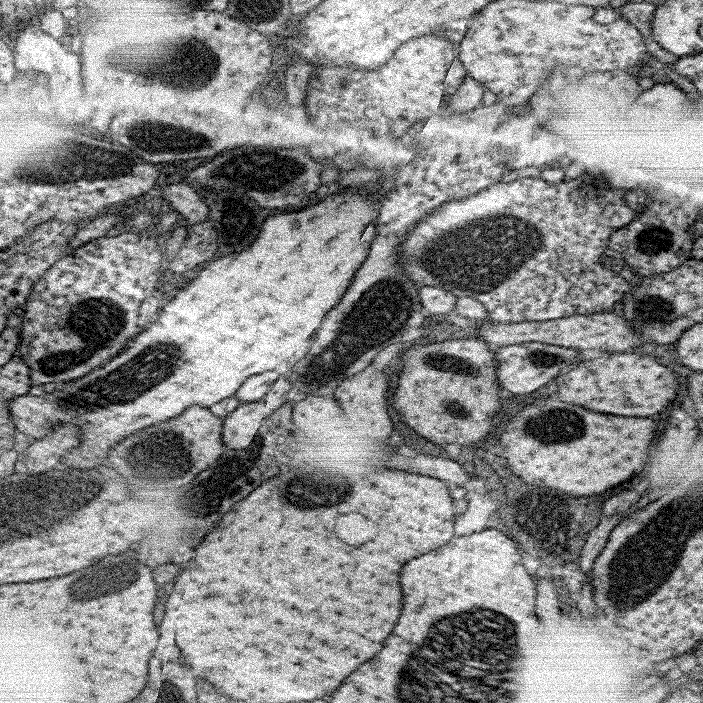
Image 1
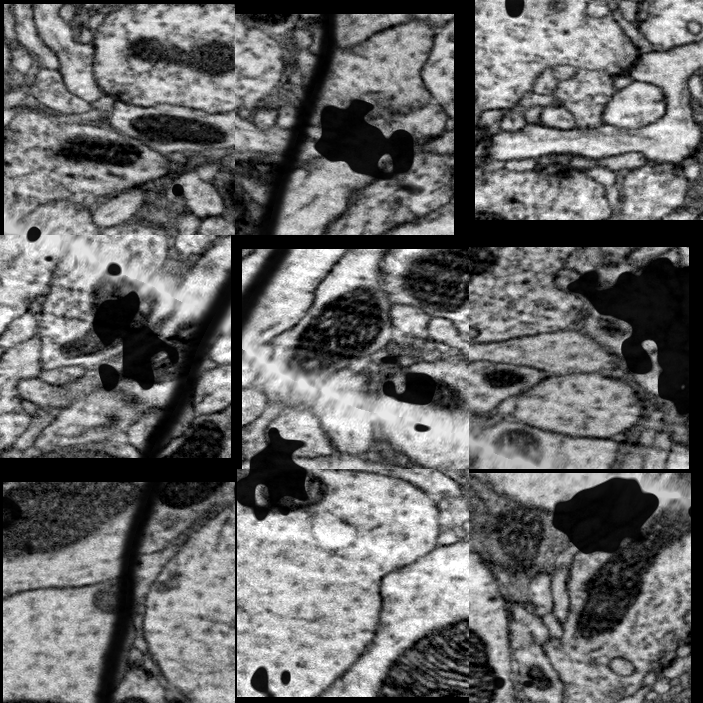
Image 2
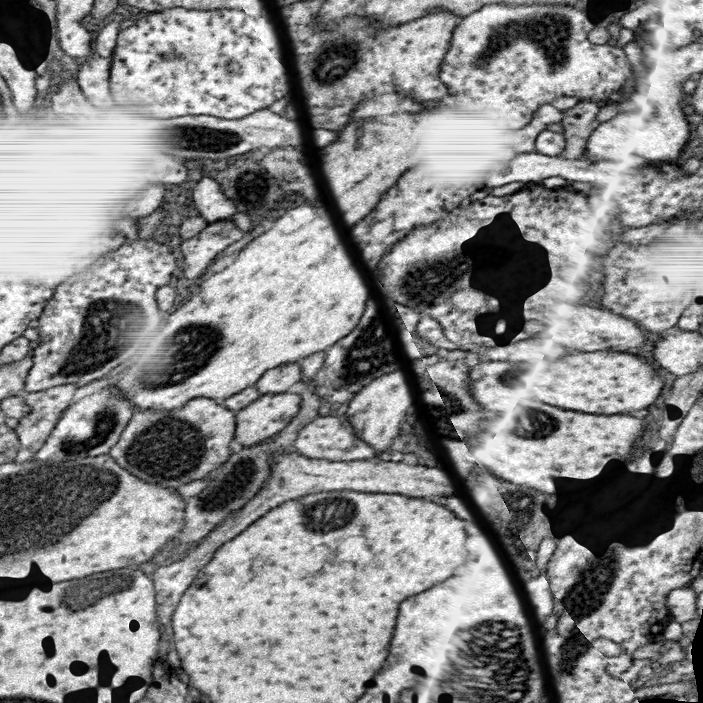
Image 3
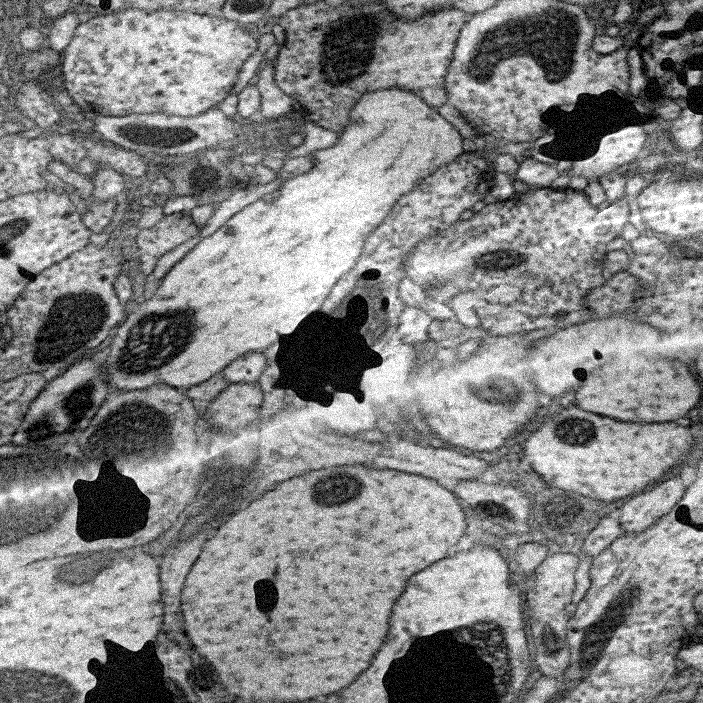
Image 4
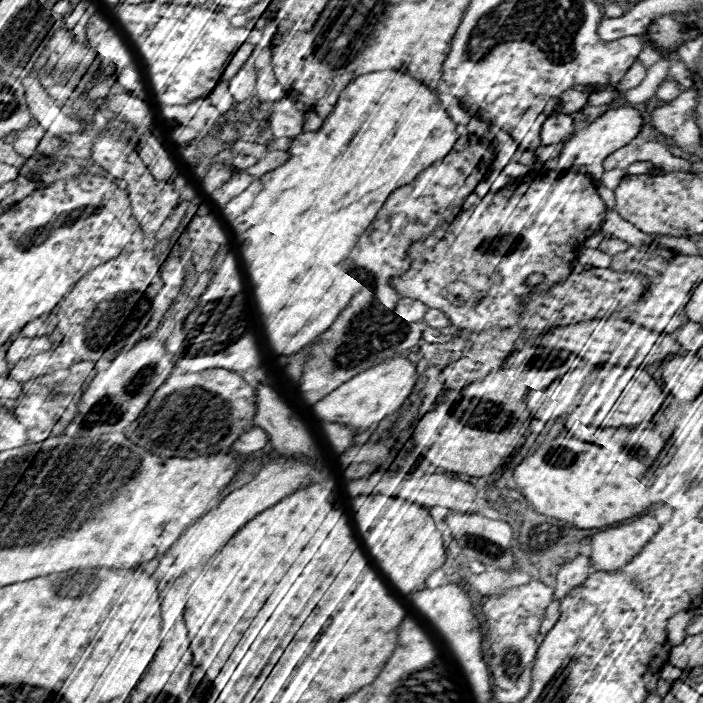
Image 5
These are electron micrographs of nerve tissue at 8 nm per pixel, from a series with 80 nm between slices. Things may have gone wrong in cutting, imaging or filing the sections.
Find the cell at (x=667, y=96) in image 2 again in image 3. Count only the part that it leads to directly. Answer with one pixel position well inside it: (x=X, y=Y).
(x=660, y=142)

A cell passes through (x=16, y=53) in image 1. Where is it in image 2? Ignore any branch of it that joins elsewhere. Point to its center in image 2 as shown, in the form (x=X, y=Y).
(x=75, y=60)

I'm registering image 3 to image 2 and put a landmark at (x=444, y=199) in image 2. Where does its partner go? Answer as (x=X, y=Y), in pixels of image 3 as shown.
(x=456, y=196)

